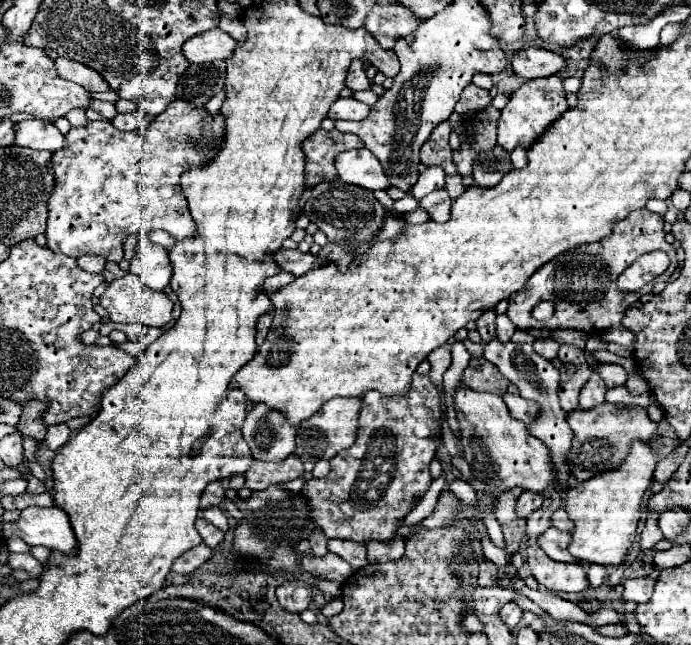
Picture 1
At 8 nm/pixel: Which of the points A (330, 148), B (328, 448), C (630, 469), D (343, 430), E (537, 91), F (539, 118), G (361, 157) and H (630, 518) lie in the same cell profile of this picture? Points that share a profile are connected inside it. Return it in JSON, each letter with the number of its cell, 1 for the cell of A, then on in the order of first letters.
{"A":1,"B":2,"C":3,"D":2,"E":4,"F":4,"G":5,"H":3}

